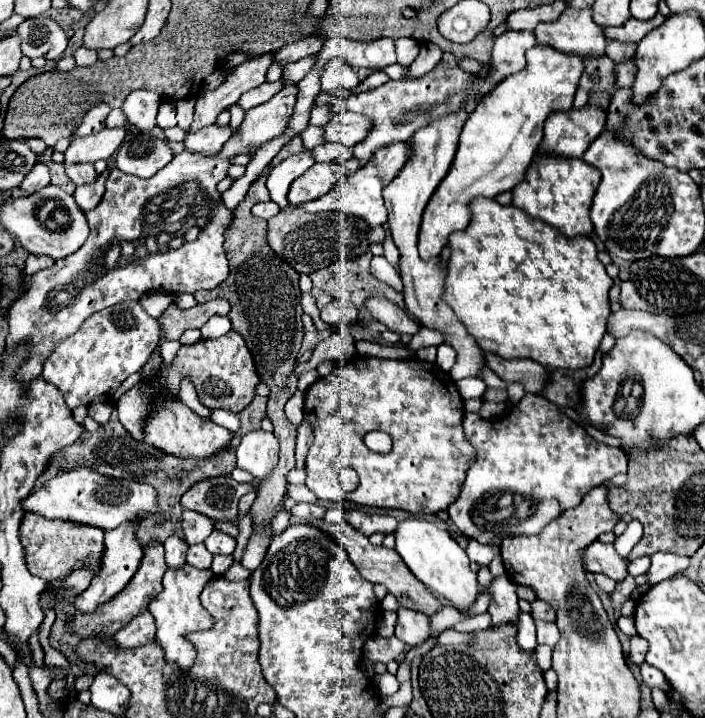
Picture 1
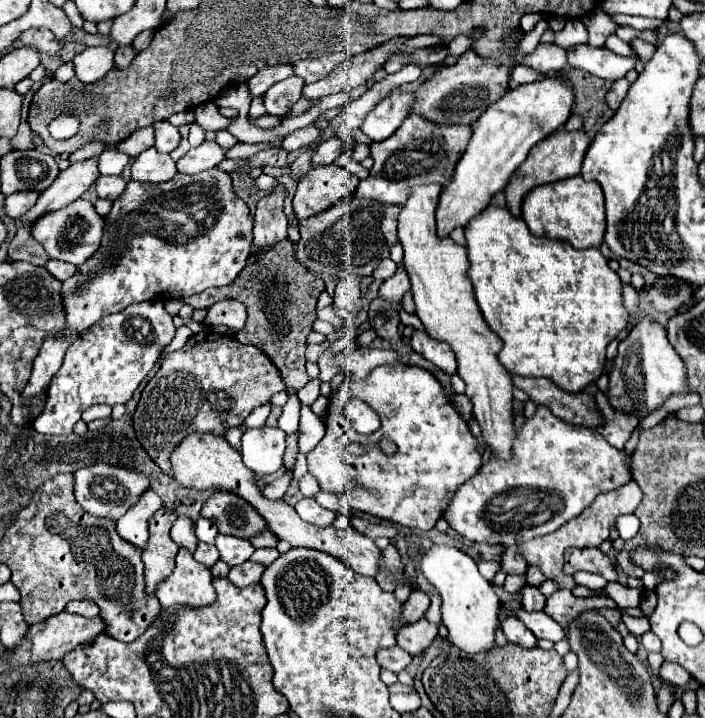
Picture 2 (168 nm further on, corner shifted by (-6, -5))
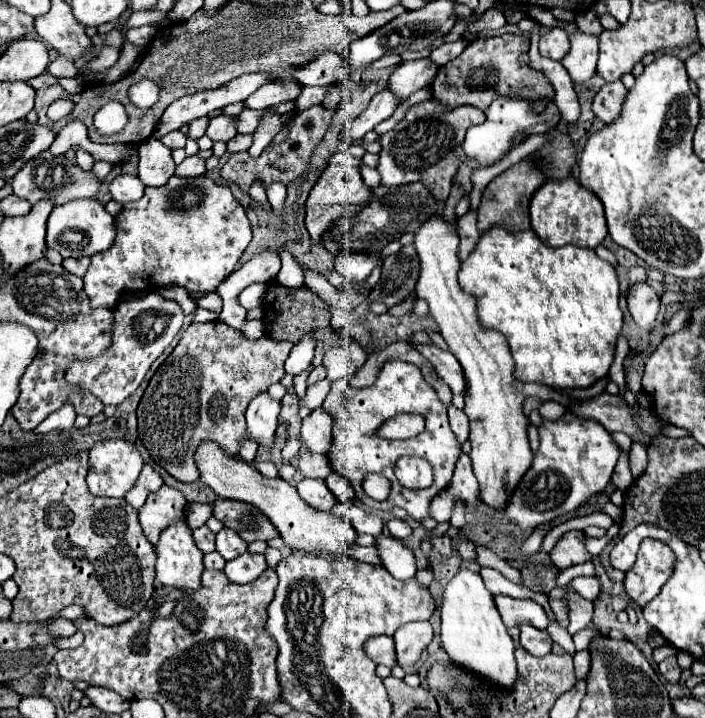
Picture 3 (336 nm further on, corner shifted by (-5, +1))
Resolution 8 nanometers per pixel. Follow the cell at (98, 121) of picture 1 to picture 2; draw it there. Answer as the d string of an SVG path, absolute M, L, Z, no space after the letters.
M87 142L85 146L81 146L79 150L75 150L73 154L71 154L71 158L69 158L69 162L79 162L79 160L87 160L87 158L95 158L95 156L99 156L103 150L105 150L107 146L105 144L101 144L101 142Z

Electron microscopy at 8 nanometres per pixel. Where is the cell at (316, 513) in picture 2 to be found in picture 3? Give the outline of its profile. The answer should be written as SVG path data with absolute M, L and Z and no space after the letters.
M302 478L296 484L296 488L298 488L300 498L316 510L332 510L334 502L336 502L336 498L328 490L326 482L320 478Z

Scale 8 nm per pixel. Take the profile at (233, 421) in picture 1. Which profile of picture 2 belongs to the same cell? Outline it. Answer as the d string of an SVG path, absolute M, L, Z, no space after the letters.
M265 404L265 406L253 410L253 412L243 420L243 424L241 424L243 432L245 432L245 430L251 430L251 428L259 428L259 426L263 426L265 420L267 420L267 416L269 416L269 412L271 412L271 404Z

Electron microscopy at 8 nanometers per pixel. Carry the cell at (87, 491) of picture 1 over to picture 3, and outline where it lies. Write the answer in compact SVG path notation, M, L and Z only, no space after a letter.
M100 440L90 448L88 488L94 496L122 498L136 482L142 466L140 452L128 440Z

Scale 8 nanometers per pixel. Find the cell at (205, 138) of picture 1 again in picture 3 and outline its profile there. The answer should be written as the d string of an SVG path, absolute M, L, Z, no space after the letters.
M188 156L182 164L176 166L176 176L180 178L194 178L194 176L204 176L206 172L206 166L204 166L204 160L200 156Z

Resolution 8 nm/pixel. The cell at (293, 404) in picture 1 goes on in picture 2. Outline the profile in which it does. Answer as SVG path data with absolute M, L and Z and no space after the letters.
M315 378L315 380L309 380L301 390L299 390L299 400L301 400L301 404L305 404L305 406L311 406L317 398L319 398L319 380Z

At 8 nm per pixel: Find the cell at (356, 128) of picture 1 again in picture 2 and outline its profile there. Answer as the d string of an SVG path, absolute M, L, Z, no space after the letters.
M391 92L383 102L379 102L363 120L361 132L367 134L373 142L387 140L405 120L405 106L413 102L413 94Z

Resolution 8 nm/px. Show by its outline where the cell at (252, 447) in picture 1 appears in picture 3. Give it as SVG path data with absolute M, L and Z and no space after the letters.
M260 392L248 404L248 410L246 410L248 432L250 432L252 440L258 442L260 446L266 446L266 448L272 446L280 408L282 408L282 402L270 398L268 392Z

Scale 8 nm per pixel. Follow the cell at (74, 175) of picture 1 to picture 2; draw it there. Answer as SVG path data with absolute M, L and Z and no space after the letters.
M99 176L95 188L99 198L107 198L113 202L125 190L125 180L121 176Z

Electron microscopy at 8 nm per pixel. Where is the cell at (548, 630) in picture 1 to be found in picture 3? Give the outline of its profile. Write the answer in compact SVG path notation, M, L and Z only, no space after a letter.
M494 596L496 608L502 616L502 622L512 628L520 624L530 624L538 630L548 628L548 616L544 608L532 600L516 600L510 596Z

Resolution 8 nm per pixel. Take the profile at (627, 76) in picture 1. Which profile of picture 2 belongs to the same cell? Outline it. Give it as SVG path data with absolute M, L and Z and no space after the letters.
M625 78L613 82L613 86L611 86L609 94L607 94L607 102L609 102L609 108L611 108L611 110L617 110L617 108L619 108L619 104L623 102L623 98L627 96L629 86L631 86L631 84L629 84Z

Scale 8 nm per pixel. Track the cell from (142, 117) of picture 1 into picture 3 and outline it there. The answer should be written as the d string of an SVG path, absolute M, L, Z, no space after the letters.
M174 130L174 132L166 134L166 136L162 138L162 142L164 142L170 150L174 150L174 148L184 148L184 146L186 146L186 136L184 136L180 130Z

